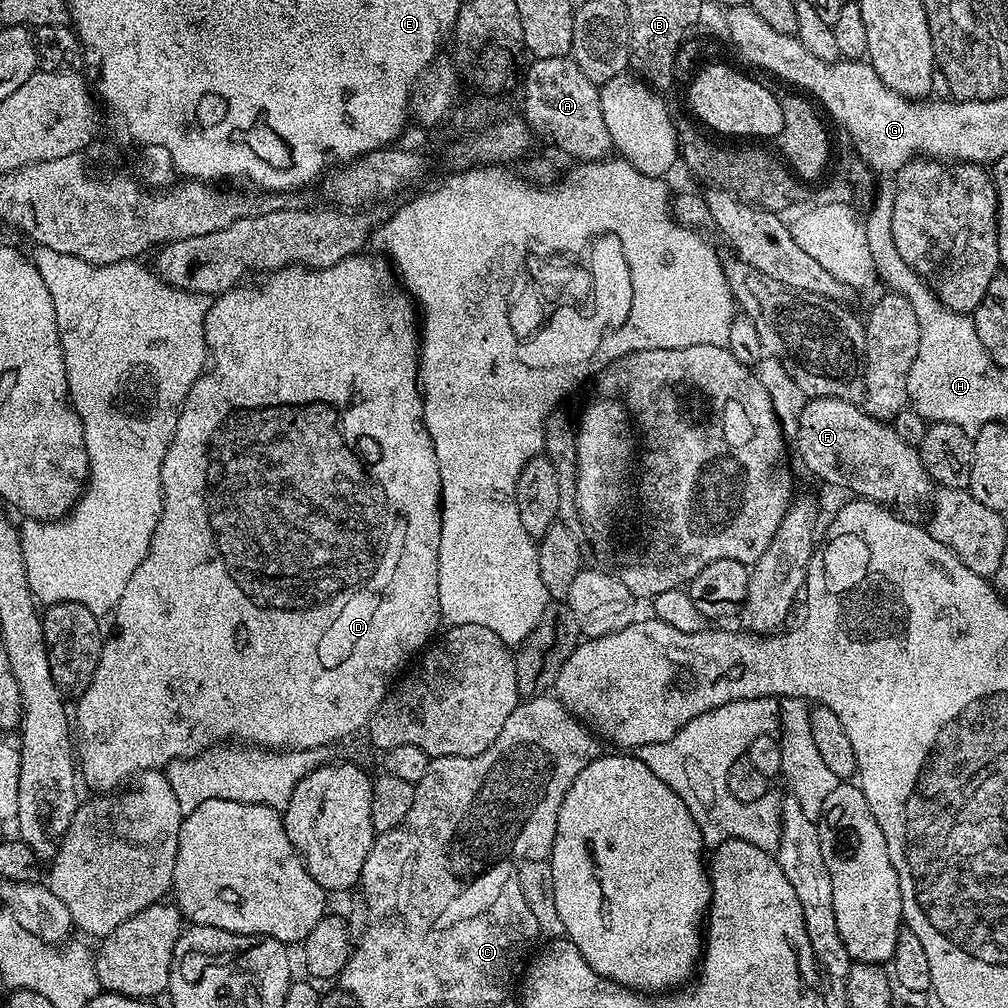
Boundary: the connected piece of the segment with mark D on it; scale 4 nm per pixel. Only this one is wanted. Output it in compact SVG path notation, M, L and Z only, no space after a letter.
M364 255L347 256L342 262L325 268L306 268L303 266L280 268L277 272L265 275L261 279L264 281L257 288L237 286L231 288L229 292L220 293L209 303L208 313L204 316L204 337L208 342L210 367L194 382L190 394L180 405L180 417L176 423L174 438L168 448L162 468L162 494L164 495L162 514L158 518L158 526L152 535L150 550L146 554L146 558L142 558L138 570L134 570L134 574L130 574L130 582L126 582L126 590L122 590L122 598L116 603L114 609L116 636L109 635L105 639L104 649L98 662L98 670L94 670L94 678L90 682L90 686L79 697L80 705L77 706L76 712L74 708L74 736L78 741L78 772L83 783L85 780L93 788L91 790L93 793L115 793L121 786L135 781L143 776L145 772L167 769L171 760L186 760L188 757L196 756L210 747L220 746L231 741L228 740L231 736L236 740L244 740L240 742L247 742L249 745L259 746L264 750L327 749L327 744L336 744L339 740L354 735L359 728L360 731L367 729L368 723L372 720L372 715L376 713L378 706L388 695L394 681L401 675L400 667L412 655L415 657L437 635L436 627L441 627L442 624L440 607L438 606L440 471L438 470L438 458L432 445L432 439L424 428L424 401L420 394L419 382L420 328L418 327L418 308L407 291L399 290L400 292L398 292L396 290L394 272L387 259L381 258L379 255L376 255L377 257Z

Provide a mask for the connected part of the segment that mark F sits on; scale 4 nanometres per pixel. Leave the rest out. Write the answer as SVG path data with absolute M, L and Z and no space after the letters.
M825 396L805 399L794 440L796 452L800 455L805 470L813 472L818 479L825 480L836 488L849 488L853 497L863 498L880 506L893 504L896 507L893 508L895 515L908 522L920 522L920 519L923 521L929 515L934 504L934 481L928 477L919 451L906 446L906 442L898 438L891 423L875 420L859 403Z

